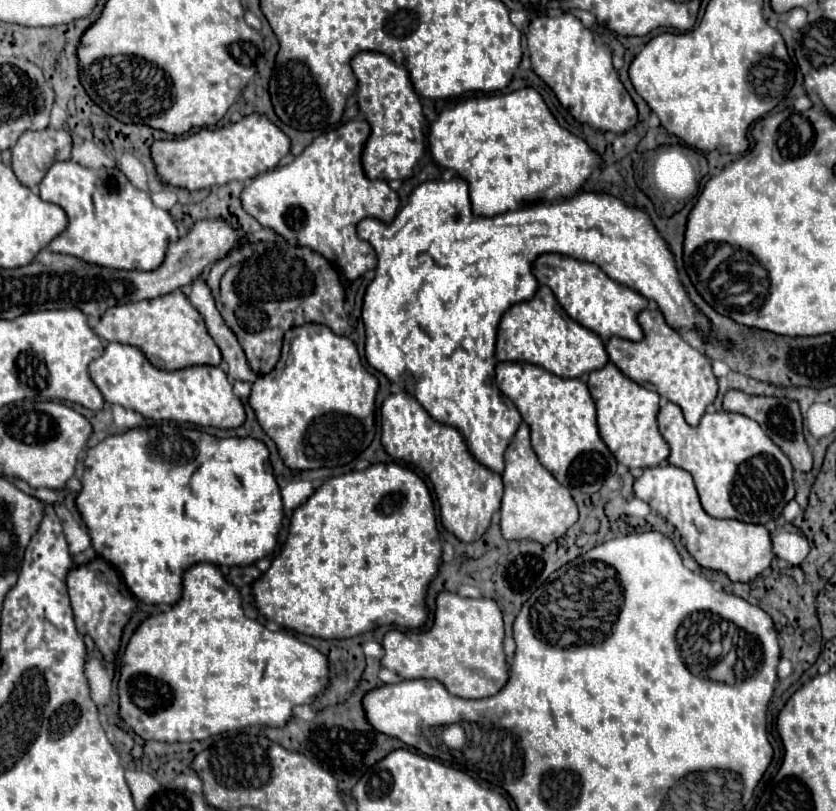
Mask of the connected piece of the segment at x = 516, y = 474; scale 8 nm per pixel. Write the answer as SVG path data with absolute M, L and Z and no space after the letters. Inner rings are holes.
M522 423L512 437L510 445L504 451L506 469L502 473L504 479L504 497L502 497L502 535L504 539L530 539L540 545L548 545L562 537L568 527L578 521L578 507L570 495L570 491L560 485L550 471L546 471L536 453L530 447L530 429Z

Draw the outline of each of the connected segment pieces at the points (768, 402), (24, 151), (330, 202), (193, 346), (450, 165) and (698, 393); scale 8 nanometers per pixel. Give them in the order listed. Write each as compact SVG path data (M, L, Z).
M728 391L724 395L724 409L732 413L742 413L750 419L754 419L764 433L782 449L782 453L790 459L792 467L796 471L810 471L812 469L812 453L804 437L804 417L800 413L800 405L796 399L786 397L768 397L768 395L748 395L744 391Z
M46 127L42 131L28 131L18 139L16 147L12 149L12 169L18 177L18 181L32 189L42 181L42 177L46 175L46 169L50 167L50 163L70 159L70 149L72 149L72 137L64 129Z
M354 119L316 137L290 165L276 167L264 175L258 175L246 185L242 193L242 207L264 227L274 229L286 241L294 239L298 245L310 247L320 253L332 265L336 265L346 279L358 279L364 271L376 267L376 253L370 243L358 239L356 225L364 217L374 217L382 223L390 224L398 211L398 195L388 187L386 181L370 181L360 165L360 151L370 135L370 125L362 119Z
M172 291L164 297L116 305L108 309L94 331L106 341L138 347L148 361L160 371L180 371L194 365L220 365L220 349L206 329L198 309L182 291Z
M532 87L502 95L460 99L452 107L450 103L444 105L436 121L432 121L430 125L428 151L432 161L436 161L444 169L452 169L470 185L472 213L484 217L516 211L520 205L534 205L558 197L570 197L580 189L592 169L600 163L600 157L590 151L586 141L578 139L556 123L550 109Z
M658 309L640 311L638 321L644 331L644 339L634 343L634 341L610 337L606 343L610 361L632 381L640 385L652 383L660 397L676 403L682 409L688 425L698 425L700 417L704 415L704 409L714 401L718 391L710 361L680 337L678 331L664 321L664 315Z

